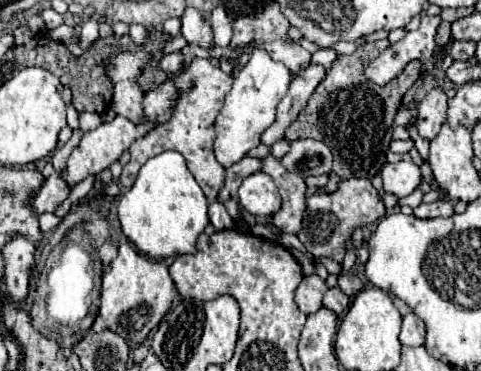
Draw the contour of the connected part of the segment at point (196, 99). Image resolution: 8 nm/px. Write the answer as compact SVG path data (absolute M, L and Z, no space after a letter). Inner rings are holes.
M194 58L190 68L176 78L176 86L178 86L178 104L174 108L172 118L166 124L154 128L152 132L148 132L144 138L136 140L130 146L130 156L132 158L122 168L120 184L130 188L134 184L140 168L144 166L144 162L148 158L152 158L152 156L156 156L160 152L166 152L166 150L176 150L176 152L180 152L186 158L188 170L192 172L192 176L200 184L200 188L204 190L206 198L212 202L212 200L216 200L218 192L222 190L224 178L226 178L224 176L224 168L218 164L218 160L214 156L214 150L212 150L212 144L214 144L214 138L216 138L214 120L216 120L216 116L218 116L218 112L222 108L224 96L230 92L232 76L224 74L210 60Z

